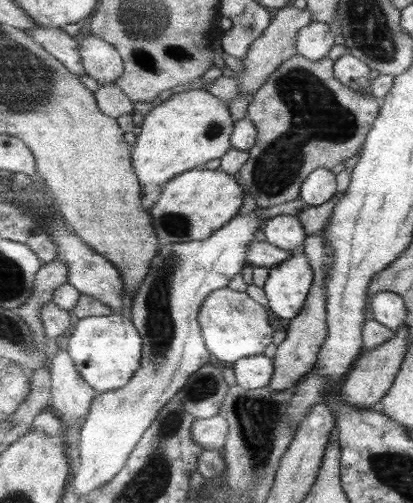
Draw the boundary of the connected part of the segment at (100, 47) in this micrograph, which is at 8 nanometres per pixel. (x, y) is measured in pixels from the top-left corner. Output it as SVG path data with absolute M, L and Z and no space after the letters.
M90 34L81 43L81 55L88 74L98 80L99 86L112 85L125 73L122 53L98 35Z

